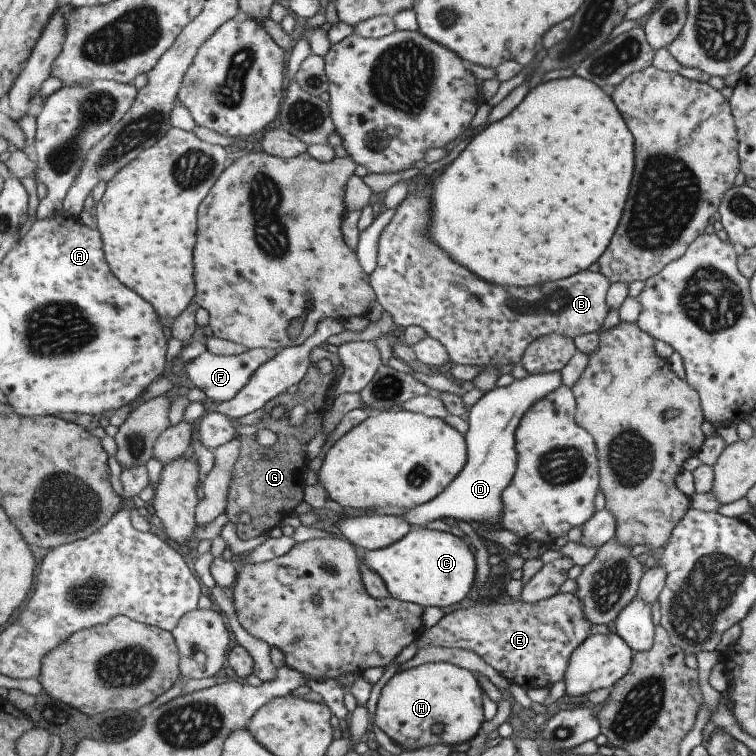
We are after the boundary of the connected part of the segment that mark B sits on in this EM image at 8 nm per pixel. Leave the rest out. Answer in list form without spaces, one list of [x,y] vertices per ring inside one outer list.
[[[421,183],[419,185],[419,188],[416,189],[415,192],[412,192],[411,194],[407,194],[407,198],[403,200],[401,206],[399,206],[399,211],[396,213],[396,216],[393,218],[393,221],[385,228],[385,231],[383,232],[383,235],[380,237],[380,244],[379,244],[379,253],[378,253],[378,266],[377,269],[373,272],[373,274],[370,275],[370,284],[372,285],[372,288],[374,289],[376,298],[378,302],[384,307],[384,310],[393,318],[393,321],[396,323],[397,327],[404,327],[407,329],[409,326],[421,326],[427,332],[428,337],[432,337],[433,339],[436,339],[438,342],[441,342],[447,350],[447,353],[450,355],[450,360],[455,365],[470,365],[470,366],[477,366],[483,367],[487,365],[497,365],[497,366],[507,366],[507,364],[513,364],[515,366],[522,363],[524,355],[526,354],[527,348],[540,337],[551,335],[552,333],[558,333],[561,335],[569,335],[570,338],[575,338],[576,336],[590,333],[590,332],[598,332],[603,325],[603,322],[605,321],[606,315],[608,314],[607,306],[605,306],[605,296],[607,294],[607,290],[611,284],[610,280],[606,278],[605,275],[599,272],[593,272],[593,270],[583,270],[582,272],[576,273],[573,277],[567,278],[563,281],[554,281],[546,283],[543,286],[531,286],[531,287],[507,287],[507,286],[500,286],[495,285],[489,282],[486,282],[485,280],[482,280],[480,277],[477,277],[475,274],[472,274],[470,271],[465,270],[465,268],[462,265],[459,265],[457,262],[454,262],[449,255],[447,255],[443,250],[440,250],[429,238],[428,238],[428,224],[430,223],[430,196],[432,195],[432,192],[429,196],[425,196],[425,190],[423,190],[423,184]]]

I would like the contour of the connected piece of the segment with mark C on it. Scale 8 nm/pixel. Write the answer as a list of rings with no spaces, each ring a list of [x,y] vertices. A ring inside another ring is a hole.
[[[415,526],[406,538],[388,548],[359,552],[364,564],[373,573],[377,572],[381,576],[390,594],[399,601],[416,603],[423,607],[449,608],[463,602],[475,585],[475,552],[451,532]]]

